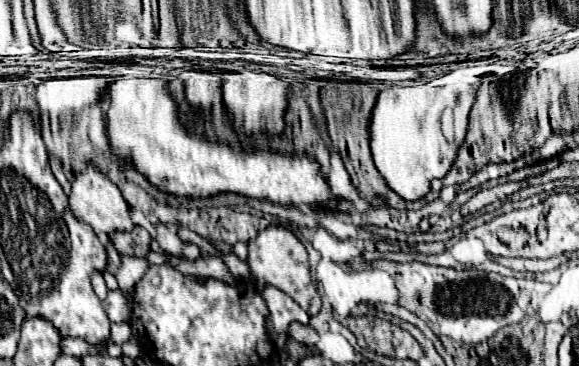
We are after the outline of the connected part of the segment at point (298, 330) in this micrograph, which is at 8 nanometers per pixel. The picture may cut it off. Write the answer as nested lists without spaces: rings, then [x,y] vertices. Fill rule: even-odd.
[[[291,322],[289,324],[289,336],[293,340],[297,340],[299,344],[309,346],[309,348],[313,348],[319,342],[319,334],[311,326],[303,326],[299,322]]]

